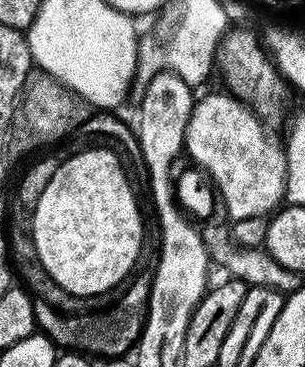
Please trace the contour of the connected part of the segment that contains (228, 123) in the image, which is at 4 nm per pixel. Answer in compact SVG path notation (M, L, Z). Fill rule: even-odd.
M230 92L207 93L196 100L193 111L189 115L187 128L186 156L191 156L196 166L206 173L213 182L218 196L227 204L228 218L240 221L250 217L267 217L280 208L287 192L287 171L289 157L283 149L267 134L264 122L250 105L231 96Z

